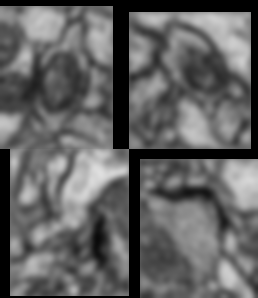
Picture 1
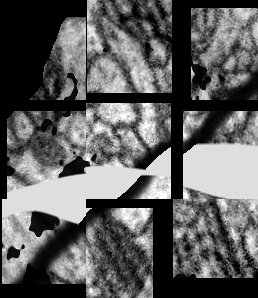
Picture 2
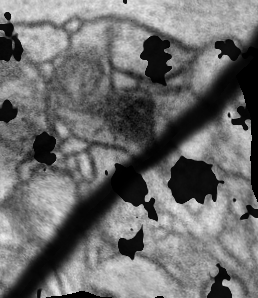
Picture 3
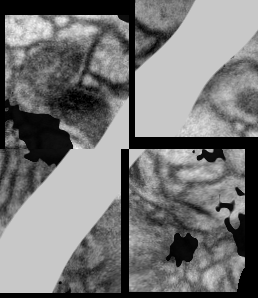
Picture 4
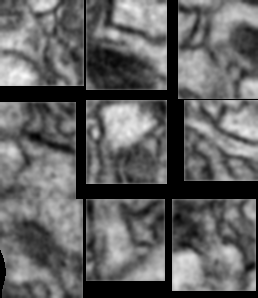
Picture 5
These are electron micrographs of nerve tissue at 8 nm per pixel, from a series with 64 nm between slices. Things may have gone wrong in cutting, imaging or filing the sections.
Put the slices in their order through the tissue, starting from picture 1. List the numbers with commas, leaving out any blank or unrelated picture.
1, 3, 4, 5, 2

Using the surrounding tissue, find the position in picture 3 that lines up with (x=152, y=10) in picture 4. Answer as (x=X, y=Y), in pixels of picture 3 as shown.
(x=185, y=24)

